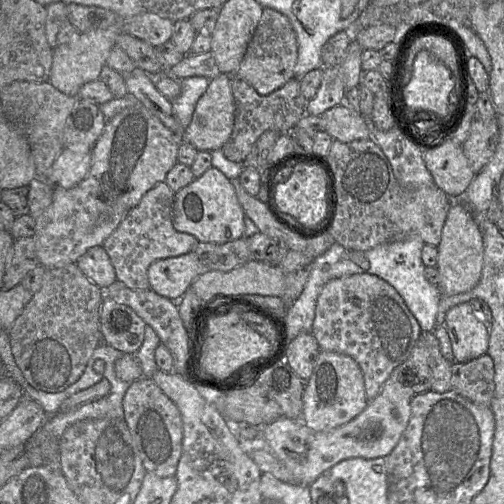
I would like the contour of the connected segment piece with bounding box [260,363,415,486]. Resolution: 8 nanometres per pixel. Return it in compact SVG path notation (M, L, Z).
M405 363L385 381L379 394L346 424L329 431L314 431L300 420L280 417L260 427L261 441L294 475L296 484L310 486L338 462L350 458L386 457L396 447L410 417L410 402L415 393L402 382Z

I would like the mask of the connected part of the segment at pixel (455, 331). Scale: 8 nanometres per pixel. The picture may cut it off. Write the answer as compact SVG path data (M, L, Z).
M469 302L450 308L444 326L451 341L455 362L468 362L487 353L489 324L476 315Z

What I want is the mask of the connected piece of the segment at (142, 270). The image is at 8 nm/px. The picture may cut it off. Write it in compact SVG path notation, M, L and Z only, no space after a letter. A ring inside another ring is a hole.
M165 181L157 183L144 194L138 205L128 213L102 245L114 266L116 279L130 289L149 289L147 272L154 261L189 253L199 242L193 235L178 232L173 227L174 194Z

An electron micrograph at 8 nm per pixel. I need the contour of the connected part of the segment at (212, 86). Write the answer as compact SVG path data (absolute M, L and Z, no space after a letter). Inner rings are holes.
M220 73L210 80L204 94L199 98L190 124L185 128L181 143L188 143L198 151L221 149L231 135L234 125L234 98L231 89L231 76Z

